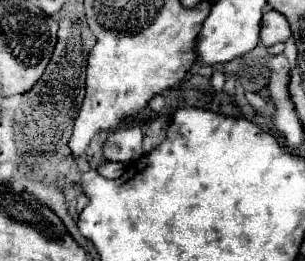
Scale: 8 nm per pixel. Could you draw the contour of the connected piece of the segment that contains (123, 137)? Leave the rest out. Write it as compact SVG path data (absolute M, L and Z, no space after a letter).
M138 126L132 128L118 128L114 130L104 146L104 158L114 162L134 162L142 156L142 130Z

